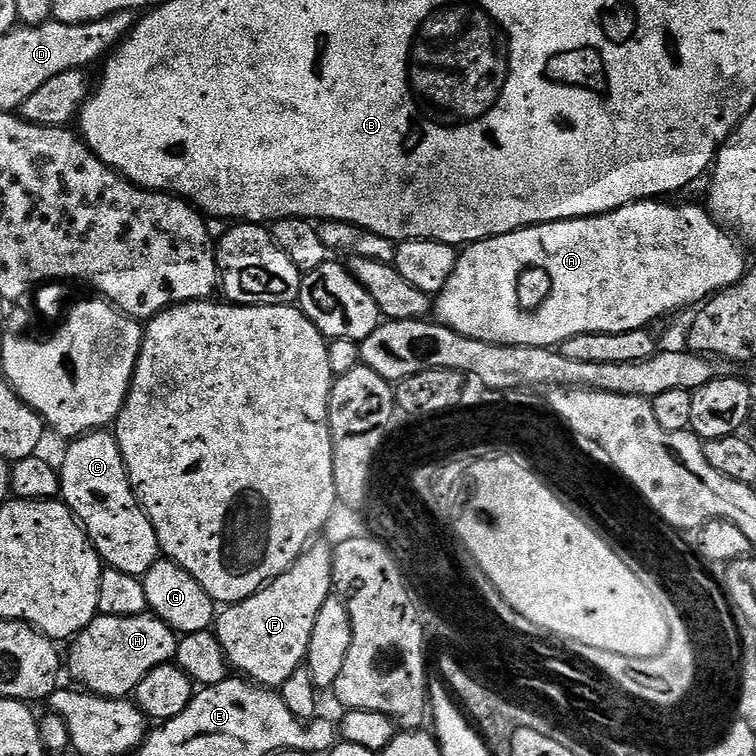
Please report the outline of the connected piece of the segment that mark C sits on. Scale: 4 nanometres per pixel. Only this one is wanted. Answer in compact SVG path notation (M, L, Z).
M97 430L75 437L69 444L64 461L58 464L60 496L84 527L104 564L142 578L162 553L154 526L136 501L115 435Z

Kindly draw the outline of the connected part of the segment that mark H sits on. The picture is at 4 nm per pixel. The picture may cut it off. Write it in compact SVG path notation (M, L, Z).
M97 614L71 641L72 649L66 652L66 672L91 695L128 698L150 670L175 661L177 643L176 631L151 614L130 618Z

